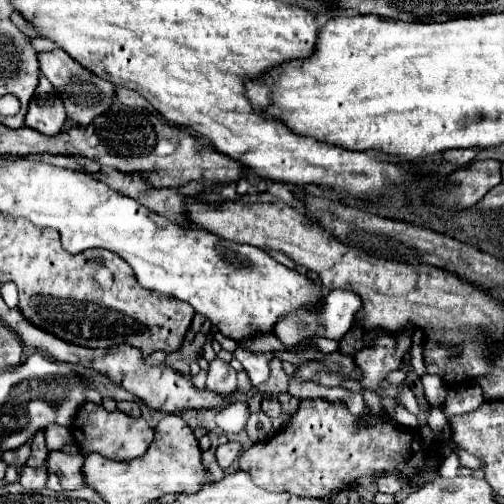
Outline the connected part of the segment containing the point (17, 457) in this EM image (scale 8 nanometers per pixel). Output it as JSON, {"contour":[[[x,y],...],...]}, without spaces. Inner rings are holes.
{"contour":[[[25,443],[25,447],[17,447],[17,451],[5,451],[3,461],[7,461],[7,465],[15,465],[17,469],[21,469],[25,465],[25,461],[29,459],[29,443]]]}

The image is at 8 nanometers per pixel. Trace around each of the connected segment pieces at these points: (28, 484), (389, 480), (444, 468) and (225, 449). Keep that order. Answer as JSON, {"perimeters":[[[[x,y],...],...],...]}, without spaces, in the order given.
{"perimeters":[[[[23,467],[21,469],[21,477],[19,483],[27,489],[27,491],[41,491],[47,485],[47,475],[49,471],[45,467]]],[[[387,473],[387,475],[377,479],[377,487],[379,487],[381,493],[393,495],[393,493],[397,493],[401,489],[401,477],[395,475],[395,473]]],[[[451,453],[443,461],[443,465],[439,467],[439,475],[441,477],[455,477],[457,475],[457,469],[459,469],[459,457],[457,457],[457,453]]],[[[229,441],[229,443],[223,443],[223,445],[219,445],[219,449],[217,449],[217,461],[219,461],[219,465],[223,467],[223,469],[227,469],[239,455],[241,455],[241,451],[243,451],[243,445],[239,443],[239,441]]]]}

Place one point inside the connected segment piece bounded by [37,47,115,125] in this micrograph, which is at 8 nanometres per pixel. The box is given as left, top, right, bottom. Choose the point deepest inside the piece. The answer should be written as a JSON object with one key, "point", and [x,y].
{"point":[85,96]}

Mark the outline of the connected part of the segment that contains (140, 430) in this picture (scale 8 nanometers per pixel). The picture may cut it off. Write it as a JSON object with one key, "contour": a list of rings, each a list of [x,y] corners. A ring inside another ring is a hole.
{"contour":[[[83,403],[77,415],[73,417],[73,425],[69,425],[69,429],[83,455],[99,453],[101,457],[113,461],[127,461],[139,457],[153,441],[153,429],[143,417],[129,417],[117,409],[107,411],[103,405],[97,403]]]}

